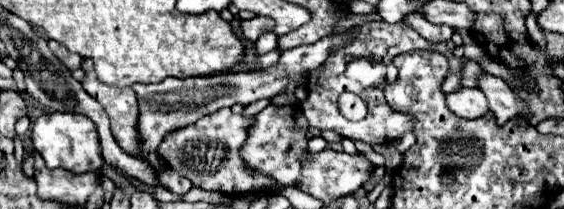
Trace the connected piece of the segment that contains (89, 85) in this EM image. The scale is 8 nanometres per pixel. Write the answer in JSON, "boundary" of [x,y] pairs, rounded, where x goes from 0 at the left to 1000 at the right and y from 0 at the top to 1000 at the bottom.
{"boundary":[[[147,287],[151,440],[158,440],[193,545],[197,632],[207,689],[232,746],[246,746],[246,622],[243,622],[243,450],[232,421],[207,421],[179,392],[165,335],[165,297]]]}

